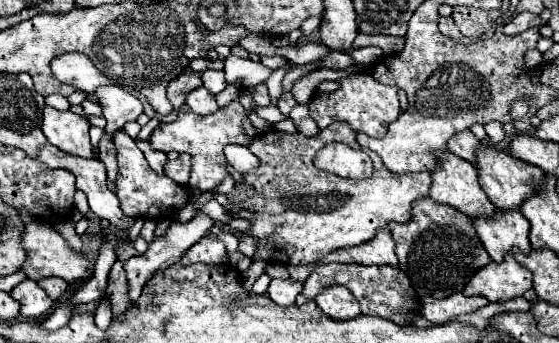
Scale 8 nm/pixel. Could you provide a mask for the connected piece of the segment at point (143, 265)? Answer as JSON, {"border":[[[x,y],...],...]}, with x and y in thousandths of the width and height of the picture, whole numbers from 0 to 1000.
{"border":[[[367,621],[349,627],[349,633],[345,633],[342,644],[335,644],[335,650],[317,650],[317,644],[309,644],[306,662],[299,668],[299,685],[292,685],[292,691],[284,691],[284,697],[274,697],[274,708],[267,714],[267,726],[263,726],[256,743],[224,761],[224,790],[227,790],[231,866],[234,866],[234,878],[245,878],[245,872],[249,872],[249,854],[254,851],[256,831],[259,831],[281,790],[292,790],[292,784],[299,784],[309,761],[320,761],[324,743],[327,743],[342,714],[349,714],[349,708],[352,708],[356,697],[363,697],[367,685],[374,685],[374,673],[377,673],[381,656],[385,656],[385,644],[381,644],[374,627],[367,627]]]}

